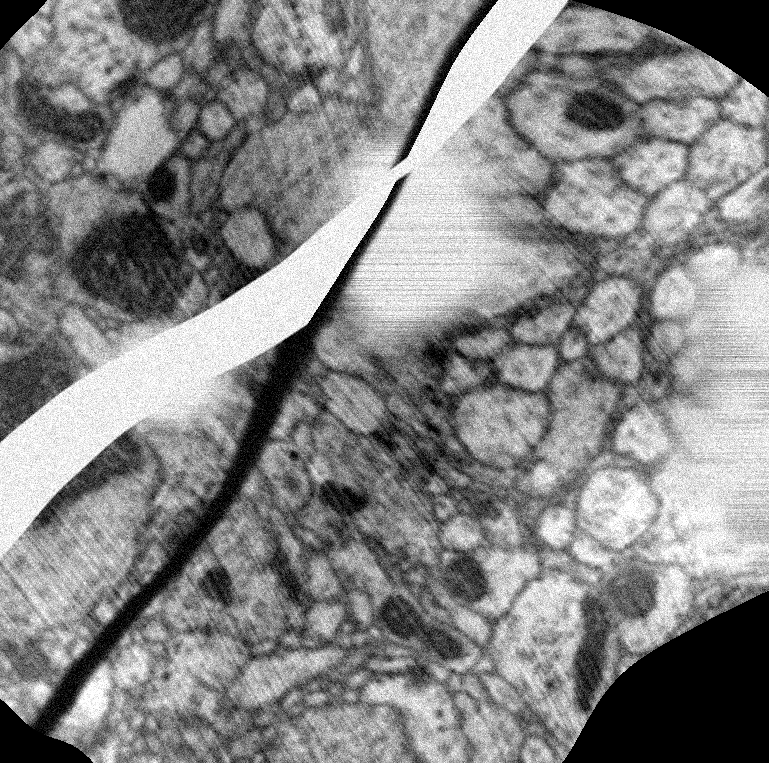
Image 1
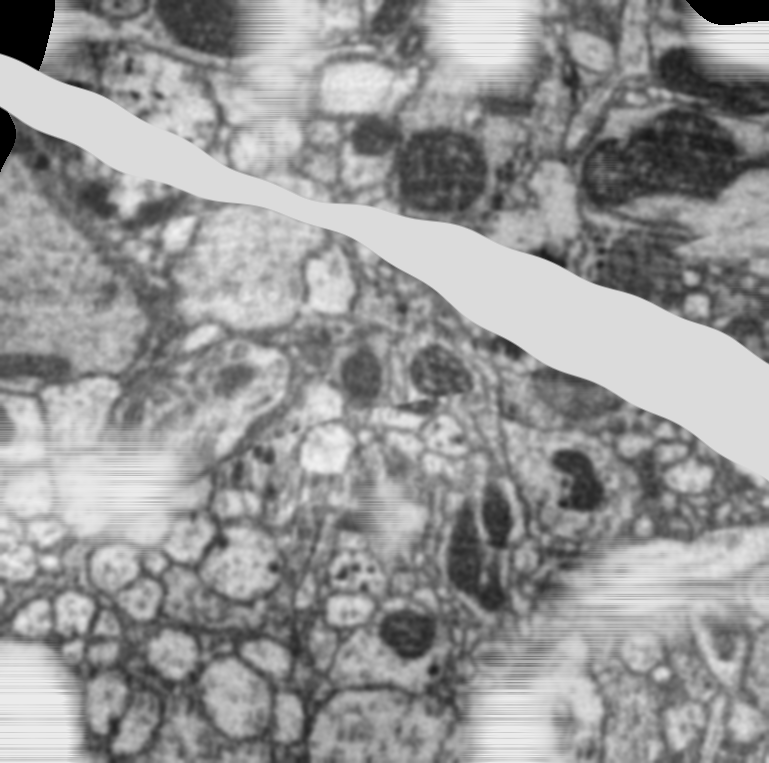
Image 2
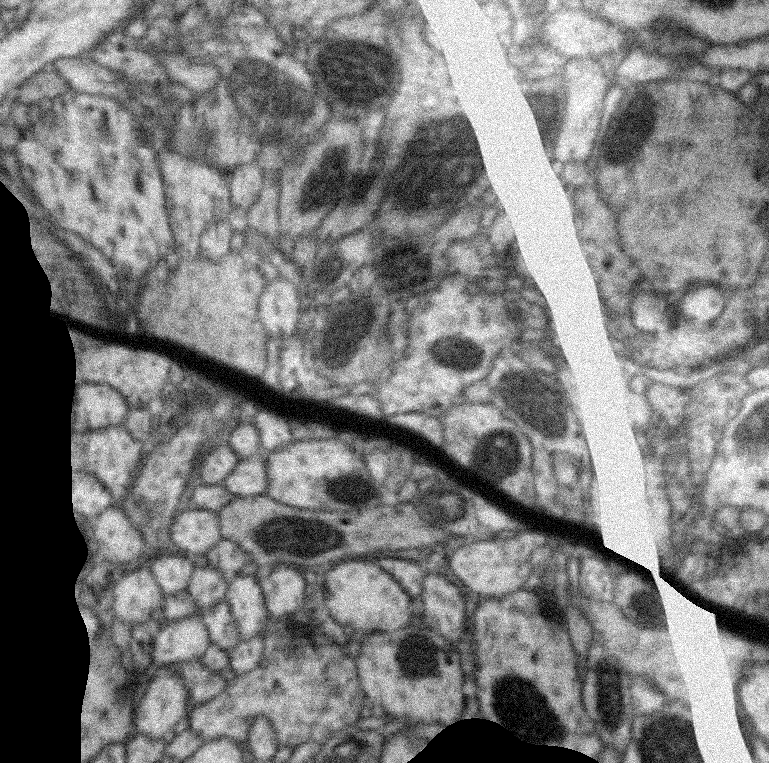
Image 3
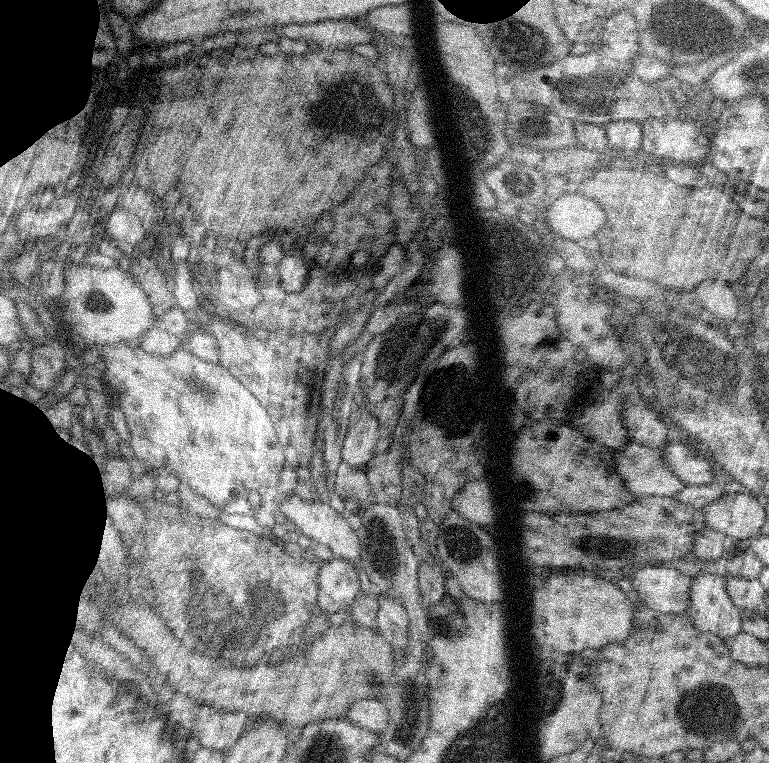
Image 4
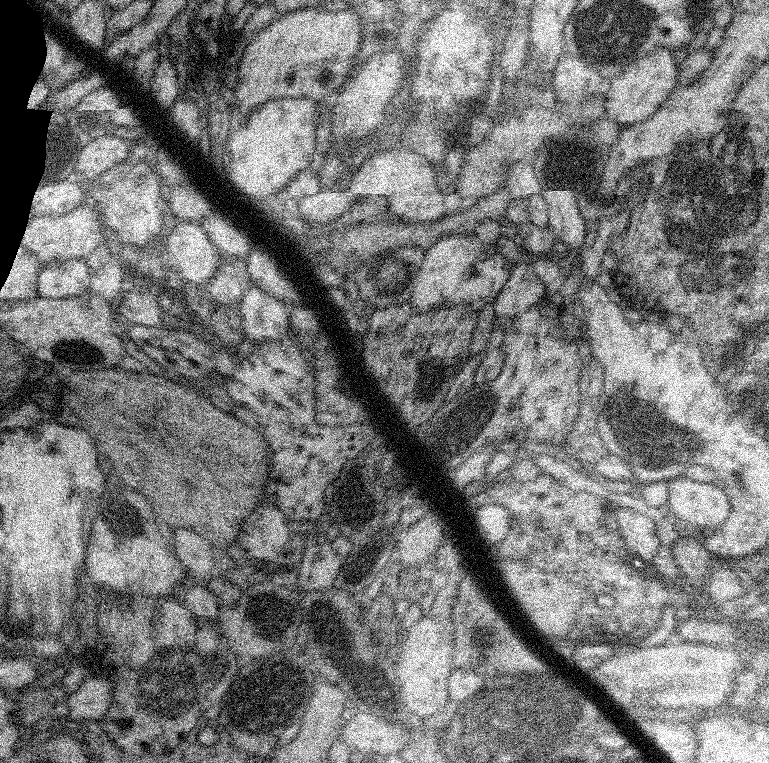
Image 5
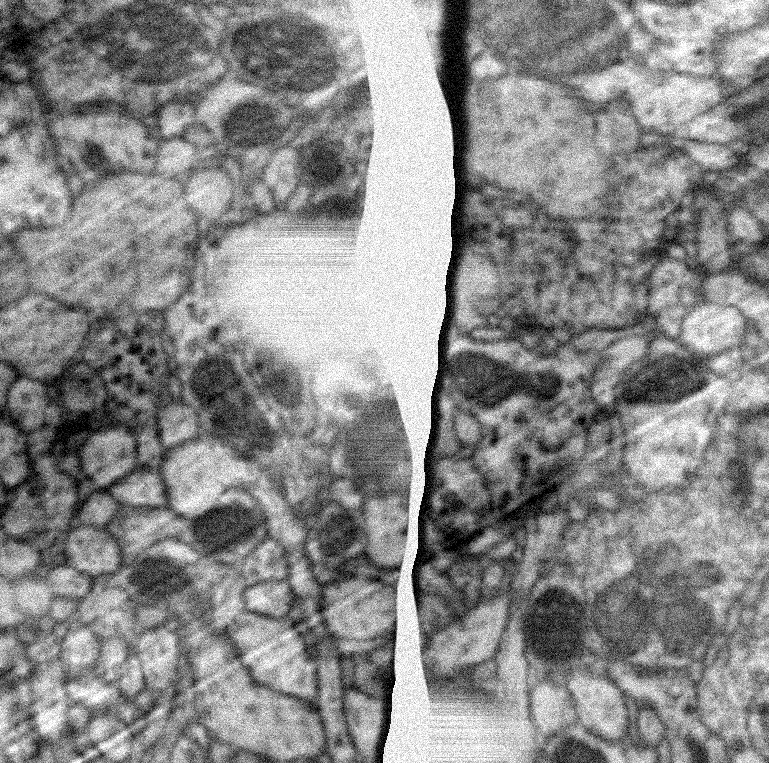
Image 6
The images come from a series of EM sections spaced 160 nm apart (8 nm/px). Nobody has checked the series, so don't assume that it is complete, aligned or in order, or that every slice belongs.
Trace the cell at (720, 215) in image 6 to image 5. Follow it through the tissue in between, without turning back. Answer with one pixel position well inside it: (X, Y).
(691, 557)

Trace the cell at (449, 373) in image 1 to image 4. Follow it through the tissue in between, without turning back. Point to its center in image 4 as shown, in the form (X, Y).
(601, 421)

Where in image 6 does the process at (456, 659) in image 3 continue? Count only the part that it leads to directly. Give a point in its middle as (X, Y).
(234, 710)

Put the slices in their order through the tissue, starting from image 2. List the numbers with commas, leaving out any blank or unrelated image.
2, 1, 4, 3, 5, 6

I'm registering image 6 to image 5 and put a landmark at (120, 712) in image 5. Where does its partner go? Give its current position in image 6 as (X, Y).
(106, 26)

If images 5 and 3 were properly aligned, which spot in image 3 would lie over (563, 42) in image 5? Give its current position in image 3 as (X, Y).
(628, 717)

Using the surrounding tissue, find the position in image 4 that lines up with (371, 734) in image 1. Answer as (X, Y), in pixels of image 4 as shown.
(272, 586)

